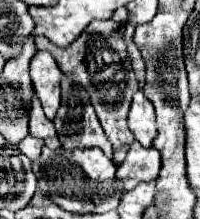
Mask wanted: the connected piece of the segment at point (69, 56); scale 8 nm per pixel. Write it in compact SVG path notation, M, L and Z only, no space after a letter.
M92 20L88 28L78 36L78 40L74 40L70 46L58 48L48 38L36 36L36 48L48 50L56 58L60 70L66 76L78 78L78 84L86 88L90 102L94 104L94 110L98 114L98 120L114 148L114 164L120 164L122 158L126 158L128 146L134 142L134 134L126 124L126 116L128 116L132 96L138 90L138 80L134 76L134 70L126 52L124 24L118 24L114 20Z

